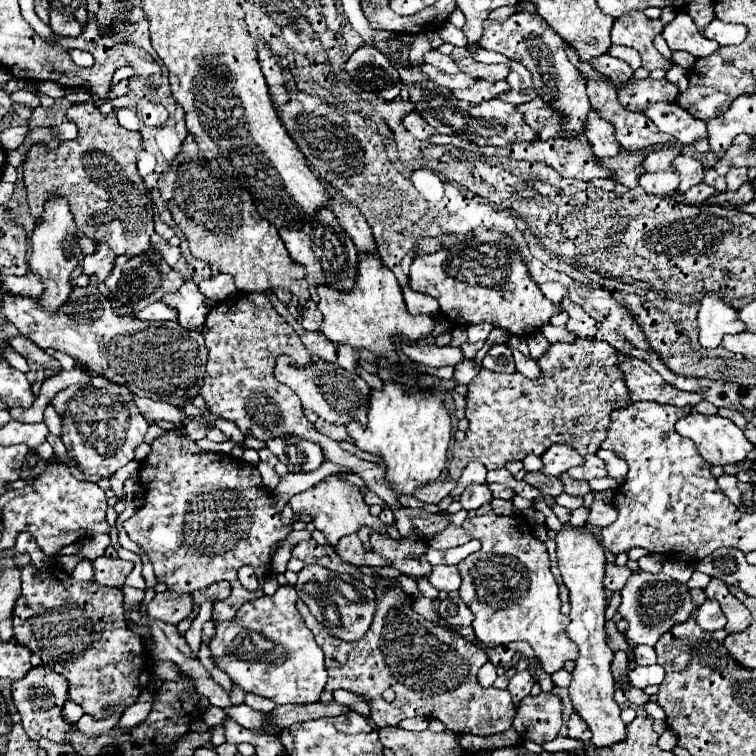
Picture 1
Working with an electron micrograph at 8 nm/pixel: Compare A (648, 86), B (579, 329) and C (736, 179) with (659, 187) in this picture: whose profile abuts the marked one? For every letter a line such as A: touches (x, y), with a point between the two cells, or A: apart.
A: apart
B: apart
C: apart

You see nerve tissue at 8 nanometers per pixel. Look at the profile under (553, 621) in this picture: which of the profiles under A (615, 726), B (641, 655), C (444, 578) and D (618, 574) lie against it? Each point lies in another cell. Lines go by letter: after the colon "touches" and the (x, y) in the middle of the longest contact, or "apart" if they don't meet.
A: touches (570, 639)
B: apart
C: touches (460, 576)
D: apart

